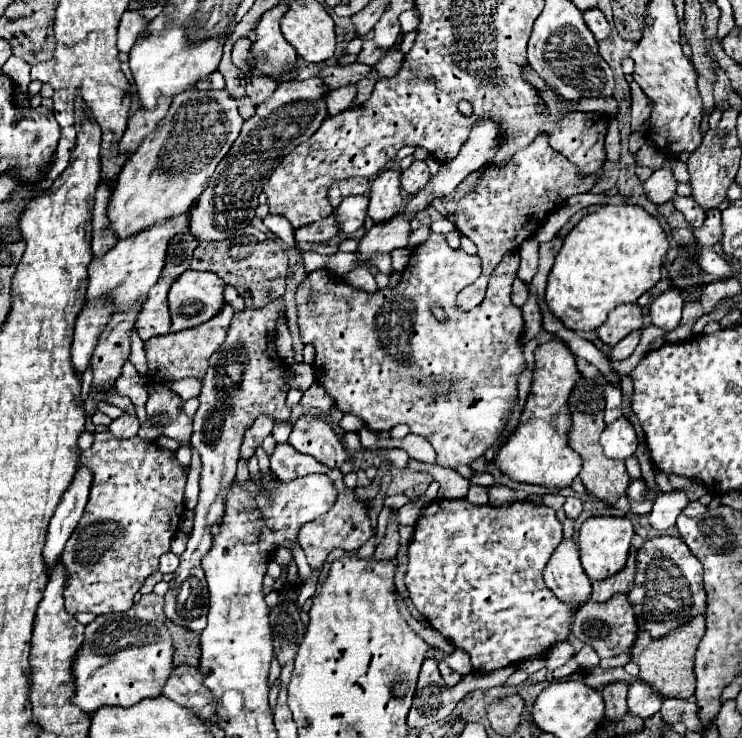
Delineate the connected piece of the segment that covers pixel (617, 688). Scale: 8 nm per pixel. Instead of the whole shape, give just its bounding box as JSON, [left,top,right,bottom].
[600,681,628,721]

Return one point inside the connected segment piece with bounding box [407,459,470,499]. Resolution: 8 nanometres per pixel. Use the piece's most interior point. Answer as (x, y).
(452, 485)

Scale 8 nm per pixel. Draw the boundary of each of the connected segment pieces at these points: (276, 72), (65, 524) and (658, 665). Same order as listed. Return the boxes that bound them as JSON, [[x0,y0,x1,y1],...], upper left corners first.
[[250,3,296,79],[44,467,92,569],[632,617,704,699]]

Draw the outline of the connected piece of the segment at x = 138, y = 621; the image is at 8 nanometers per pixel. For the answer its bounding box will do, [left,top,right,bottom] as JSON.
[72,593,174,713]

